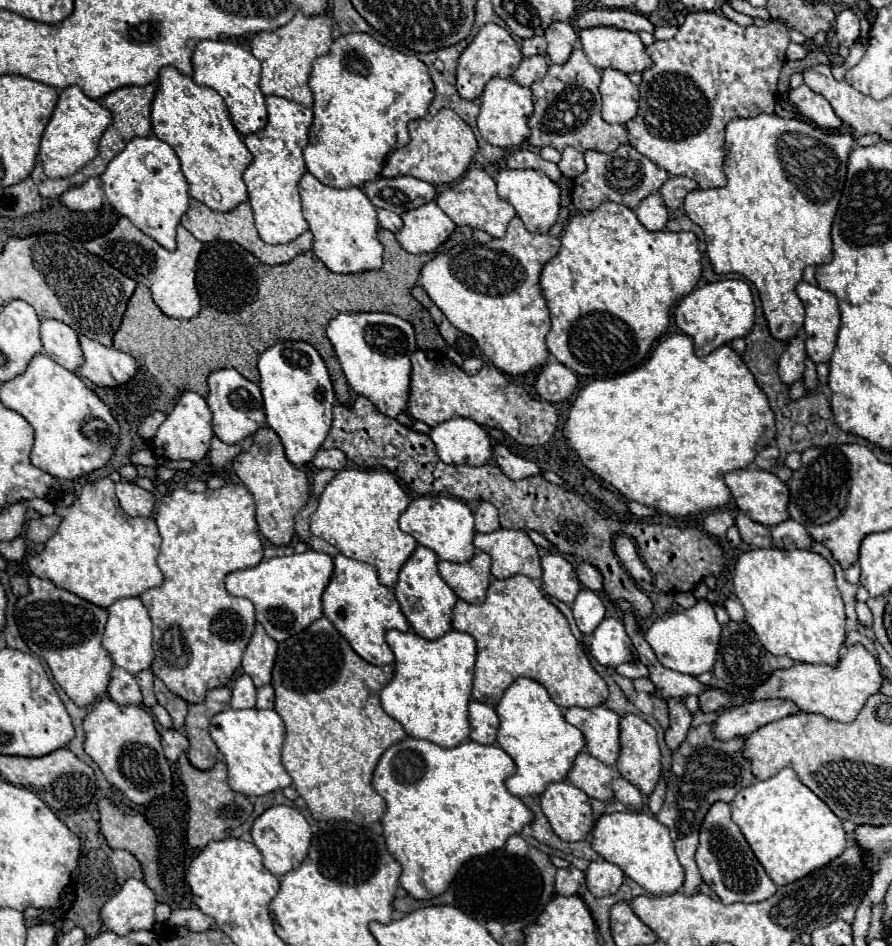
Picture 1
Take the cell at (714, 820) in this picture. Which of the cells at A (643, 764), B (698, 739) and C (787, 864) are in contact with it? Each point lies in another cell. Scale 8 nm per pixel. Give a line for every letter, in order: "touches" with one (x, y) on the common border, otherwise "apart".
A: apart
B: touches (698, 836)
C: touches (750, 847)

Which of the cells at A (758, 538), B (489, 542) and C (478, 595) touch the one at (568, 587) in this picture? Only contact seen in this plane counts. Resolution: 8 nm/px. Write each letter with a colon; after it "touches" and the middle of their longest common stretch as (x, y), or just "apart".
A: apart
B: touches (542, 568)
C: apart

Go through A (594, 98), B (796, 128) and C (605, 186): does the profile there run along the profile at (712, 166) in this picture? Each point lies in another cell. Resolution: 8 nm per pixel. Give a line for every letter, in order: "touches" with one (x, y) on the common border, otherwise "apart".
A: touches (627, 133)
B: touches (724, 150)
C: touches (649, 159)

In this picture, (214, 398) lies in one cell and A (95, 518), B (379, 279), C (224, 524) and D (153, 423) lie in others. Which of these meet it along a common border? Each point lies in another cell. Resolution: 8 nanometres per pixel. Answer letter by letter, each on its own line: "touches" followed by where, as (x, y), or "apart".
A: apart
B: touches (230, 368)
C: apart
D: apart

